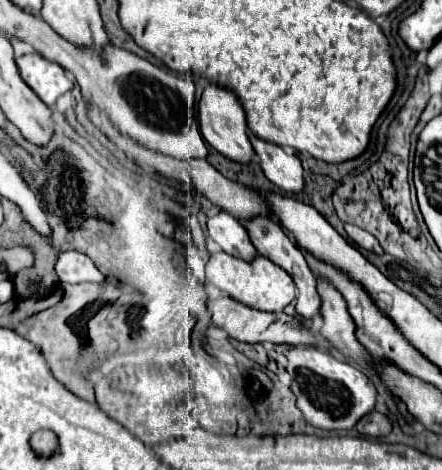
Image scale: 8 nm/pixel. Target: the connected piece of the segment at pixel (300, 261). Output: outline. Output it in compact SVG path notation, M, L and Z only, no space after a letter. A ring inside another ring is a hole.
M254 217L252 221L240 221L240 223L246 227L246 231L248 231L248 235L250 235L250 241L252 241L252 245L256 247L256 251L258 251L260 255L268 257L270 261L274 261L276 265L280 265L282 269L286 269L286 271L292 275L292 279L294 279L294 283L296 283L296 287L298 287L296 313L302 315L304 319L310 319L310 317L314 317L316 313L320 313L320 297L318 297L318 293L316 293L316 279L314 279L314 275L312 275L312 271L310 271L310 267L308 267L308 263L306 263L302 251L290 241L290 237L286 235L286 231L284 231L276 221L272 221L272 219L268 219L268 217Z

